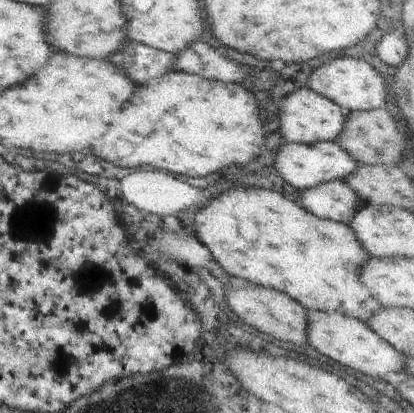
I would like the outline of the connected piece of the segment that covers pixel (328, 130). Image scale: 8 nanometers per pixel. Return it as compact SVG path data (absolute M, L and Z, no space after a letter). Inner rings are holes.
M307 86L297 88L280 100L278 105L278 128L282 138L289 143L334 141L345 125L346 112L335 102L310 90Z

